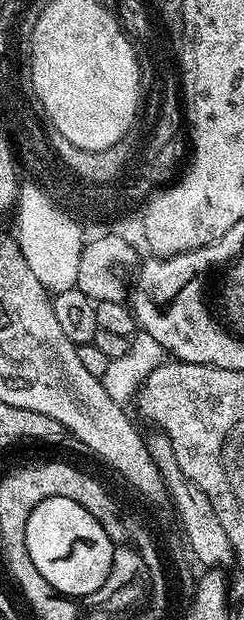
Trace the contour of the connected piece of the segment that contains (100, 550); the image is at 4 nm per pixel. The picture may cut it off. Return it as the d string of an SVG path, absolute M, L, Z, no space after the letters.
M66 496L40 501L28 517L26 544L38 572L62 595L91 595L104 585L102 575L110 567L110 542L100 521L84 505Z

